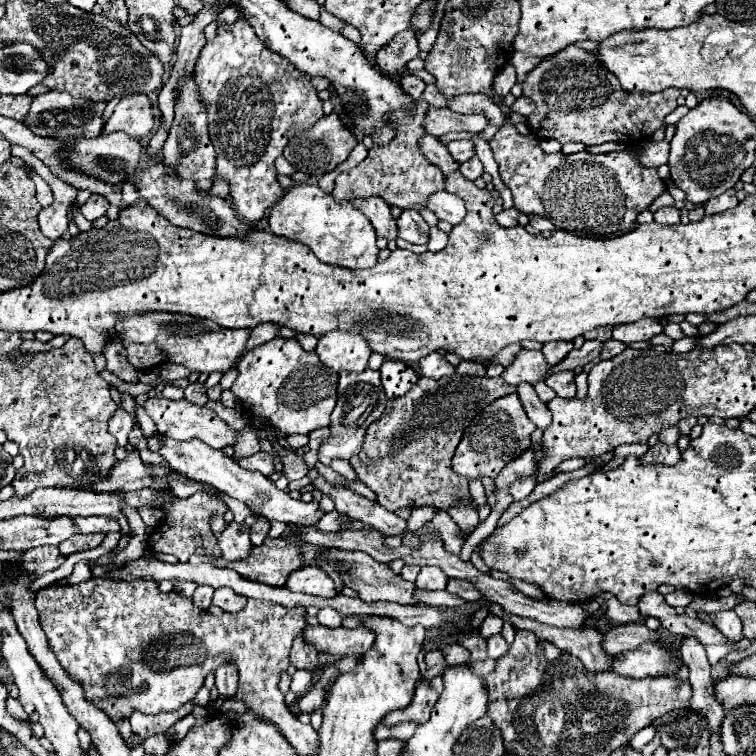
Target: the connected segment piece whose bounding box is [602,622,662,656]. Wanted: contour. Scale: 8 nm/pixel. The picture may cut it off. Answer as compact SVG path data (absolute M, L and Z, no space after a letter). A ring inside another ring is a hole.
M634 622L634 624L614 626L610 632L606 632L602 646L608 654L616 656L626 650L634 650L646 642L660 642L660 638L662 636L656 630L646 628L642 622Z

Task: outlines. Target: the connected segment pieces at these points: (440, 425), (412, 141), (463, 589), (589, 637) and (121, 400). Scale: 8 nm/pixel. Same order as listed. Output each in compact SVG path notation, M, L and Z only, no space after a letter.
M454 374L454 376L440 378L440 380L432 380L432 378L422 376L410 392L406 392L404 396L398 396L394 400L388 400L384 416L380 416L380 420L376 420L376 422L372 422L372 426L368 426L362 450L360 450L360 454L350 458L350 464L352 464L354 472L358 474L358 478L370 490L376 492L378 504L386 510L394 512L402 506L408 506L408 508L436 506L438 510L448 512L458 500L464 500L466 506L470 506L470 508L478 508L470 496L468 480L460 478L458 474L452 472L450 460L454 456L454 450L456 450L468 422L474 420L474 416L482 408L492 404L496 398L502 398L508 394L516 394L516 388L508 386L502 378L488 378L488 376L474 378L474 376Z
M420 98L418 108L412 114L398 112L392 116L392 120L398 124L396 138L386 146L372 146L368 156L350 172L344 172L336 178L336 186L332 190L332 198L336 202L342 200L354 200L360 196L384 196L384 200L390 206L398 206L402 210L414 208L420 210L430 194L444 190L444 174L434 164L428 164L424 160L424 154L420 152L420 136L424 136L424 116L426 116L428 104Z
M450 578L446 590L452 592L452 594L458 594L460 598L464 598L464 600L468 600L468 602L478 602L478 600L482 600L482 594L480 594L468 580Z
M490 604L490 612L496 616L510 620L514 628L528 628L536 634L540 640L548 640L560 650L576 656L582 660L586 670L590 672L606 672L612 670L612 656L604 656L600 648L600 636L604 636L596 626L584 626L578 630L572 628L552 628L548 624L542 624L532 618L522 618L522 616L508 616L498 604Z
M110 386L110 392L112 392L112 400L116 402L116 404L120 404L120 408L124 408L128 414L132 414L134 416L134 420L136 420L136 402L134 402L134 398L130 396L130 394L122 394L116 386Z

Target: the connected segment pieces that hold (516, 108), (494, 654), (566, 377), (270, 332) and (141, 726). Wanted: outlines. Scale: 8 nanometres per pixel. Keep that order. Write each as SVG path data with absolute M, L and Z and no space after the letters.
M526 96L516 98L516 102L512 104L512 112L518 112L522 116L528 116L532 110L534 110L534 102L530 98L526 98Z
M494 634L488 638L488 656L498 660L500 656L504 656L504 652L508 652L508 642L504 640L502 634Z
M556 372L550 374L546 384L560 396L560 398L574 398L576 384L574 384L574 372Z
M258 324L258 326L254 326L250 330L252 336L248 340L248 348L256 348L256 346L260 346L260 344L272 340L272 338L276 338L278 336L278 328L280 326L276 326L276 324Z
M188 702L184 706L180 706L176 712L160 712L158 716L148 716L144 712L132 712L130 716L130 724L132 724L132 732L138 734L142 740L146 740L152 734L160 734L166 732L170 726L174 726L180 718L184 718L186 714L190 714L194 710L194 702Z

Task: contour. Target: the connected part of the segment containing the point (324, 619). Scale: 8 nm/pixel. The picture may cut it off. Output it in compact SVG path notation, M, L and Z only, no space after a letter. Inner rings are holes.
M322 608L322 610L318 612L318 622L320 622L322 626L336 628L336 626L340 626L342 616L340 616L340 614L338 614L334 608Z

